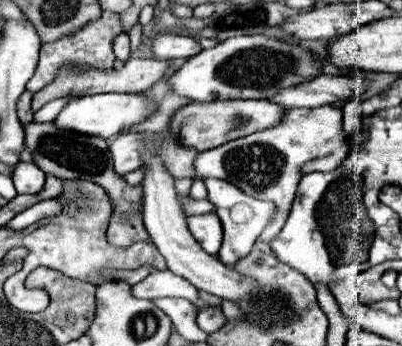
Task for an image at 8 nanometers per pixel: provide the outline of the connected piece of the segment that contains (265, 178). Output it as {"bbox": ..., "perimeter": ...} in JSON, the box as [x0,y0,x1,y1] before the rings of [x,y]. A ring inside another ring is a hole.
{"bbox":[195,105,343,243],"perimeter":[[[321,105],[315,109],[289,109],[283,113],[279,125],[275,127],[197,153],[195,169],[199,179],[219,177],[231,181],[251,197],[275,203],[277,215],[273,223],[267,223],[267,229],[263,229],[261,233],[261,241],[269,243],[287,221],[301,179],[301,171],[299,171],[301,165],[311,159],[329,155],[333,151],[333,141],[341,131],[343,131],[343,111],[335,105]]]}

